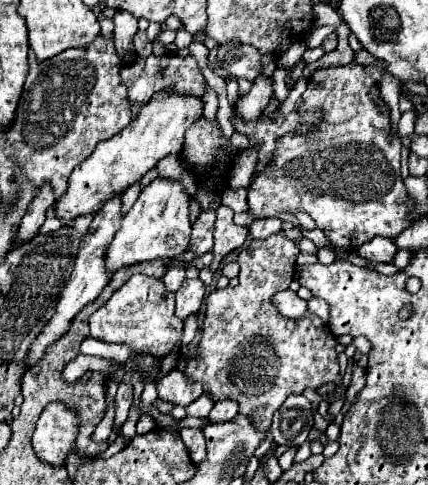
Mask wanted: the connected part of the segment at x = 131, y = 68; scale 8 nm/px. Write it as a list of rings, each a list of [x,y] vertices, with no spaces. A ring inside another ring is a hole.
[[[165,53],[163,57],[149,55],[145,59],[135,57],[133,61],[129,61],[121,67],[121,83],[127,87],[127,101],[131,103],[131,113],[133,113],[131,119],[137,117],[139,109],[145,103],[149,103],[155,93],[169,91],[169,93],[179,93],[179,95],[193,95],[193,97],[197,95],[201,99],[205,95],[205,85],[207,85],[193,55],[179,57],[173,53]]]

